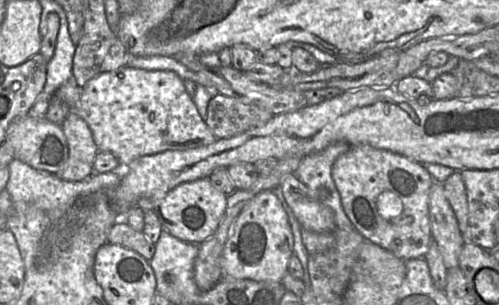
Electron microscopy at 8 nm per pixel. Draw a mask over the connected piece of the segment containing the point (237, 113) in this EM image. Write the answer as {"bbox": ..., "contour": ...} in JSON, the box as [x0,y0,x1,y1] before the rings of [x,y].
{"bbox":[205,94,274,139],"contour":[[[213,94],[205,123],[218,139],[231,138],[266,124],[274,115],[255,104]]]}

